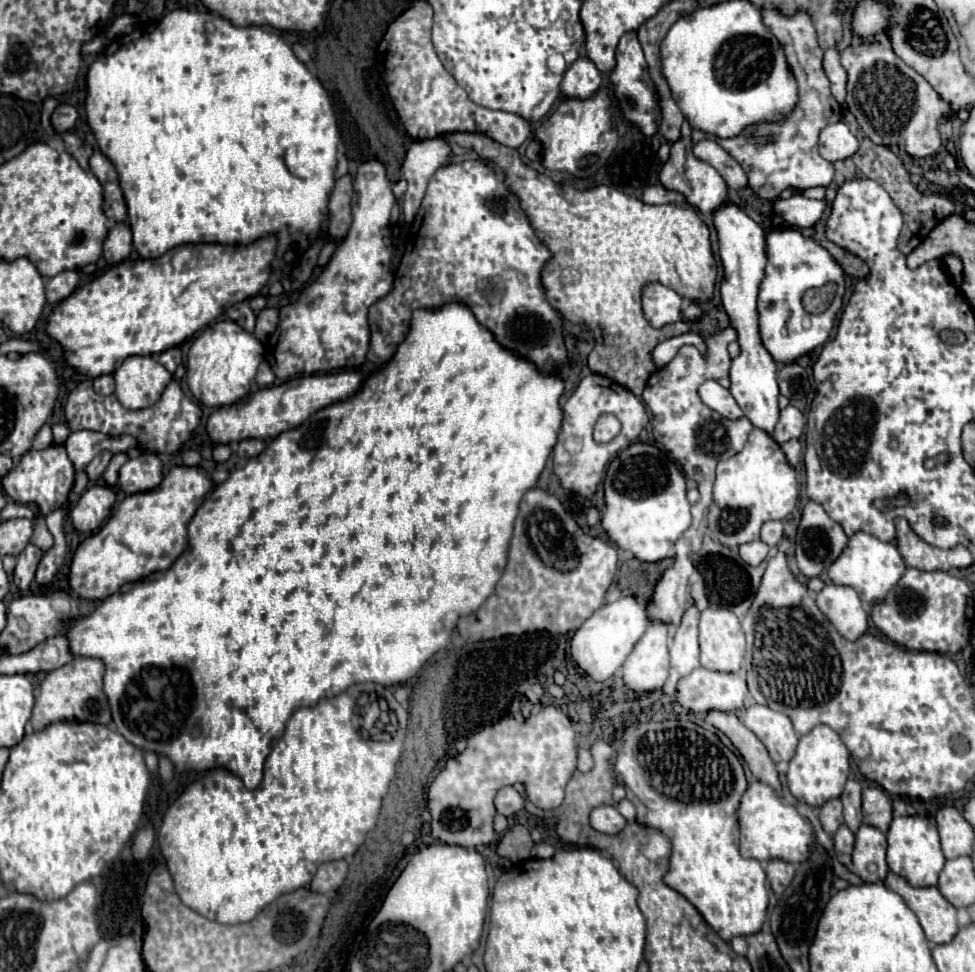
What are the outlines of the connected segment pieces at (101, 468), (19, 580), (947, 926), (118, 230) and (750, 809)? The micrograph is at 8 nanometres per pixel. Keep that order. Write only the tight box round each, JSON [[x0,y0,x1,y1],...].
[[85,452,113,482],[13,544,43,590],[885,872,957,944],[103,222,131,264],[739,782,815,862]]

